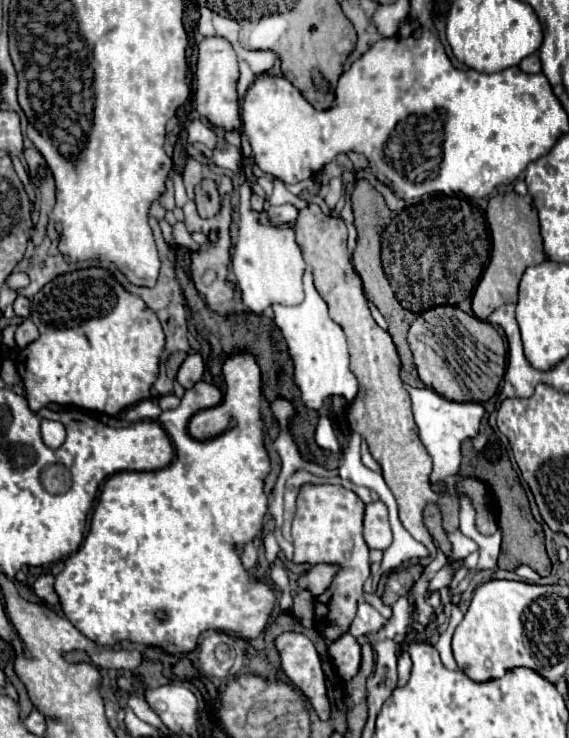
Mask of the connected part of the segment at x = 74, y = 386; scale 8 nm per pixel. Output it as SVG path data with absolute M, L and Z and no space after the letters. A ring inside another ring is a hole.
M93 267L93 269L73 271L73 273L67 273L67 275L57 277L55 281L47 283L47 285L35 295L35 299L31 301L31 315L29 315L29 319L39 327L39 339L19 351L17 371L19 371L21 381L23 381L23 385L25 385L25 397L27 397L29 407L31 407L33 412L38 412L41 407L46 407L49 403L59 403L59 405L79 405L79 407L83 407L83 409L99 411L99 413L105 413L105 415L117 415L117 413L123 411L125 407L131 407L131 405L139 403L141 399L147 399L147 397L149 397L151 385L155 383L155 379L157 379L157 375L159 375L159 359L161 359L161 351L163 351L163 347L165 347L165 333L163 333L161 323L159 323L159 319L155 317L155 313L153 313L137 295L127 293L127 291L111 277L111 273Z

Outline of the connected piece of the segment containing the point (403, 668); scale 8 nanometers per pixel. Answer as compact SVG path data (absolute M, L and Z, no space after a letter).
M403 651L401 657L399 657L399 681L397 681L397 687L403 687L409 679L409 673L411 673L411 659L409 655Z

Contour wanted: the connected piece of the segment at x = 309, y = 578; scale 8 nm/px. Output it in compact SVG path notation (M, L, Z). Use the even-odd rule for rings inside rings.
M315 565L307 573L303 573L297 579L297 583L299 583L301 589L307 589L307 591L311 591L317 597L323 591L327 591L327 587L329 587L335 571L337 571L335 565Z

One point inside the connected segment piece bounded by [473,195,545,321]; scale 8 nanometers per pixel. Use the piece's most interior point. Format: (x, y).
(517, 244)

